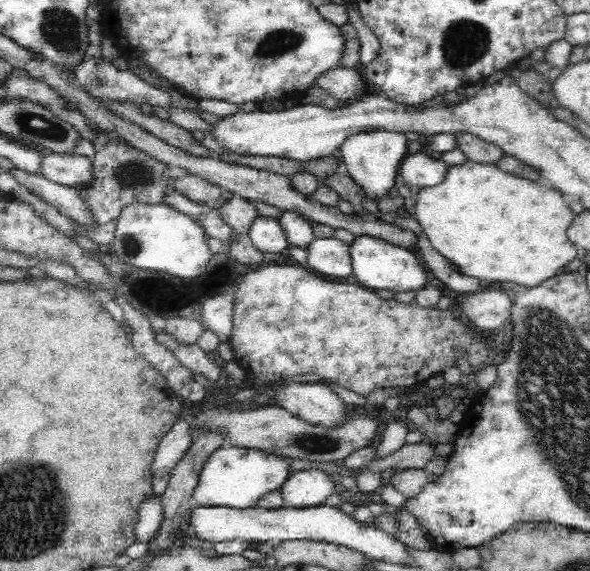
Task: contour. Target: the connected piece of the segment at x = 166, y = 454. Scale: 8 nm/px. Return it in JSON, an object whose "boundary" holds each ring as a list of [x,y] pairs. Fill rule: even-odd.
{"boundary":[[[184,412],[170,429],[166,436],[160,440],[155,452],[153,463],[150,466],[152,495],[162,496],[168,488],[173,468],[191,447],[192,438],[190,423],[184,420]]]}

